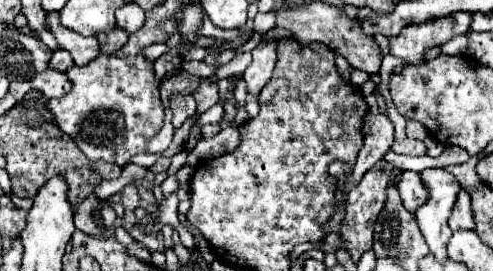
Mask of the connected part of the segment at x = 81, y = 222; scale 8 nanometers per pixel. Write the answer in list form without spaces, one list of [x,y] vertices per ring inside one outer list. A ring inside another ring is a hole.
[[[90,194],[80,206],[76,206],[76,214],[74,214],[74,222],[76,222],[76,228],[78,230],[82,230],[84,234],[92,234],[94,238],[108,238],[108,236],[112,236],[112,232],[110,230],[100,230],[96,224],[94,224],[94,220],[90,218],[90,212],[98,206],[98,198],[94,196],[94,194]]]

